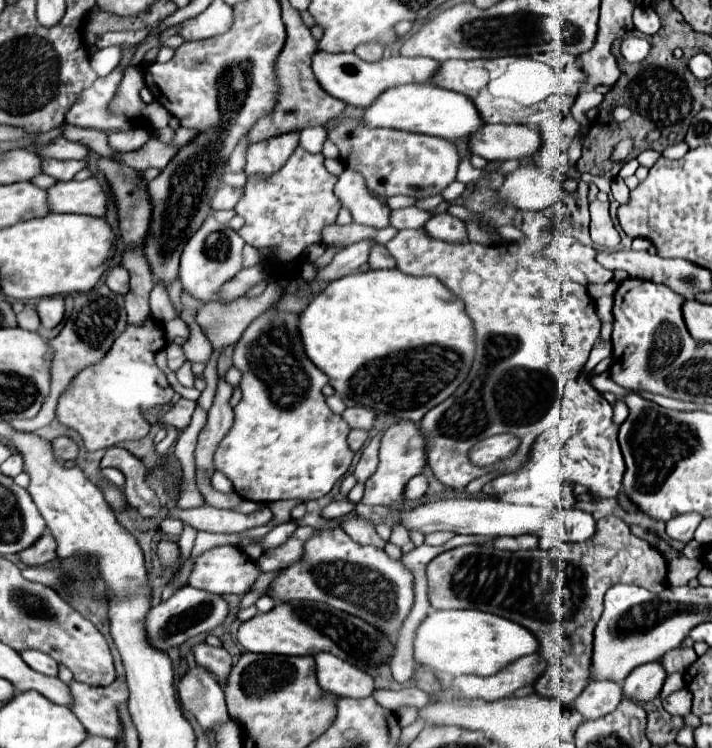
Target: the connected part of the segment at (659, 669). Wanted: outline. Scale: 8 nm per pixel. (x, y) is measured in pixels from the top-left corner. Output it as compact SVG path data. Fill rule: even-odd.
M651 661L649 665L639 665L625 679L623 693L627 693L629 699L639 701L639 703L651 701L651 699L659 697L665 677L667 677L665 667L659 661Z

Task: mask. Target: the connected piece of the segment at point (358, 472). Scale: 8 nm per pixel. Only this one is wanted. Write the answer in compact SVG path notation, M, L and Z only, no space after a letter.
M379 435L375 437L375 439L371 439L371 443L363 449L363 455L361 455L361 459L359 459L359 463L357 463L357 467L355 467L355 471L353 471L353 475L357 477L357 481L359 483L365 483L373 473L375 473L375 469L377 469L377 451L379 451Z

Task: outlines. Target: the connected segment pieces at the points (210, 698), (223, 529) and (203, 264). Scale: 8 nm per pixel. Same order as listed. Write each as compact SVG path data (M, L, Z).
M195 667L189 669L181 681L179 681L179 701L185 709L189 709L195 719L199 721L199 725L205 731L213 731L215 725L223 725L225 721L229 721L229 713L225 707L225 695L223 695L223 687L213 679L213 675L209 671L205 671L203 667Z
M203 505L199 509L171 509L169 517L181 519L187 525L191 525L197 531L209 531L209 533L243 533L253 527L261 527L273 521L273 511L269 505L263 505L255 513L241 515L227 509L215 509L211 505Z
M213 215L207 217L205 225L189 239L189 243L183 249L181 255L181 269L179 269L179 279L183 283L185 277L185 291L189 291L195 299L201 299L203 303L213 301L217 289L229 281L235 273L241 271L241 251L243 251L245 241L229 227L221 225L213 219Z

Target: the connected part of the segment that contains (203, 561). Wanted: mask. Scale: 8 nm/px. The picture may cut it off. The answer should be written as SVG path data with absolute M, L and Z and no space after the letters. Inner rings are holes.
M223 545L223 547L213 547L213 549L201 553L199 557L195 557L193 571L189 575L189 585L211 591L211 593L221 593L221 595L227 595L227 593L243 595L253 589L259 575L261 575L261 569L239 547Z

